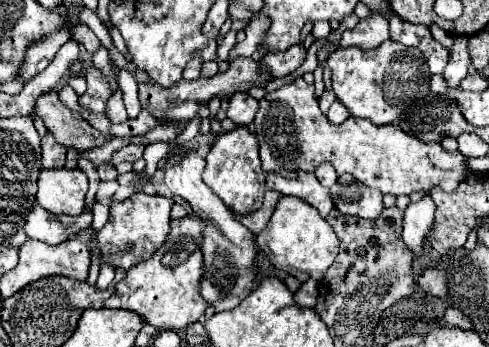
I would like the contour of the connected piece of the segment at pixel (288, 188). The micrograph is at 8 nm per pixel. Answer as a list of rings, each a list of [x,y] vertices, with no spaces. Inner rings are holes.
[[[268,174],[266,176],[266,188],[270,190],[276,190],[280,194],[286,194],[286,196],[298,196],[302,200],[306,200],[310,206],[314,206],[320,216],[328,216],[334,208],[334,202],[332,202],[332,196],[330,196],[330,190],[324,188],[314,174],[300,174],[296,180],[290,180],[290,178],[282,178],[282,176],[276,176],[276,174]]]

